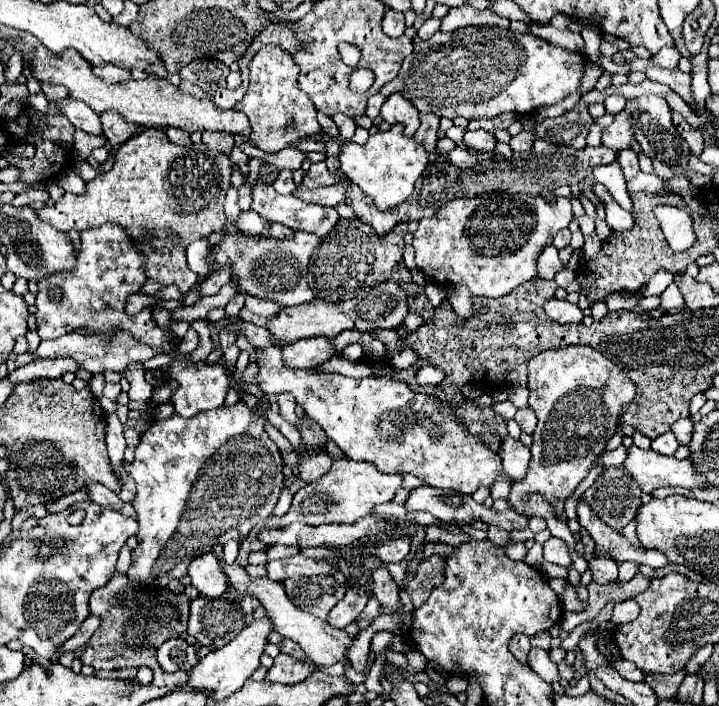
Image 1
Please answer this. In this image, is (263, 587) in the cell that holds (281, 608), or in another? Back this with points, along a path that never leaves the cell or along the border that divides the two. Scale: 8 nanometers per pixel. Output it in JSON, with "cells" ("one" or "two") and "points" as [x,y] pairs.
{"cells":"one","points":[[269,599]]}

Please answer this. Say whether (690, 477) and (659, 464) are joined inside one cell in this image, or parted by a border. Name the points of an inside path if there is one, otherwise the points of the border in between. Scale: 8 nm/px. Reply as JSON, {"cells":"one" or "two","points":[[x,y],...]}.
{"cells":"one","points":[[674,476]]}

